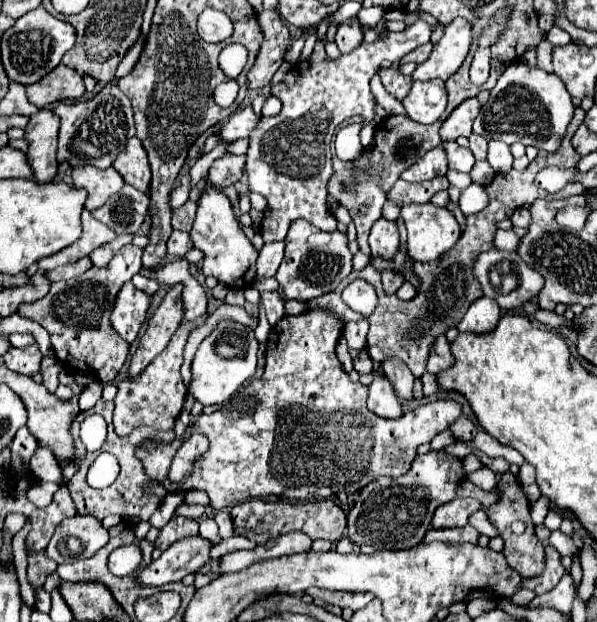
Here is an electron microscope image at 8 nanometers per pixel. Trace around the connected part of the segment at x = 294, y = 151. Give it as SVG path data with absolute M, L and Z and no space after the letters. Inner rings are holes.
M417 20L413 26L405 28L403 32L389 32L385 38L377 38L373 44L363 42L357 50L351 54L341 54L337 60L331 60L324 48L324 41L317 41L307 66L299 64L293 74L285 74L285 78L275 86L271 86L273 96L281 100L281 112L273 118L261 118L255 130L249 134L249 150L247 150L247 174L249 174L249 190L265 196L267 210L263 214L263 220L259 224L259 232L265 242L285 240L285 234L289 230L289 224L297 218L305 218L313 226L325 232L333 232L337 228L337 220L331 212L327 212L327 182L333 176L333 164L331 164L331 152L325 150L333 138L333 128L341 126L347 118L359 114L365 118L365 122L371 122L375 116L375 96L371 94L369 80L377 72L379 64L383 60L401 60L405 54L409 54L413 48L427 44L431 36L431 26L423 20Z

